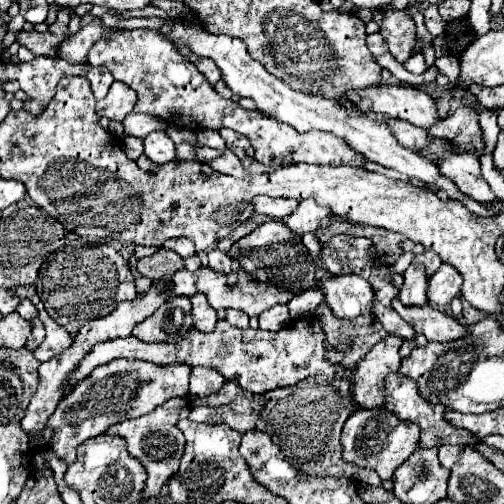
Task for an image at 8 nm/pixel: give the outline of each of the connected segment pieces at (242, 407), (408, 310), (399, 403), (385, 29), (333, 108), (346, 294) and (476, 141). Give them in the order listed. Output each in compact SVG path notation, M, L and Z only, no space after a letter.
M245 394L239 396L233 404L211 408L211 406L195 406L191 408L189 418L193 422L205 422L205 424L227 424L239 434L245 434L249 430L261 428L261 410L265 406L265 394L259 394L257 398L245 398Z
M399 298L391 302L393 310L409 322L417 332L421 332L427 340L435 342L451 342L457 338L467 336L467 328L461 326L455 318L439 312L437 308L431 306L403 306Z
M391 374L385 380L385 402L387 408L391 408L399 420L409 420L409 422L417 422L421 426L421 440L419 446L435 446L435 444L459 444L459 446L467 446L469 442L475 442L475 436L471 432L465 432L463 428L453 428L447 420L445 420L445 408L441 404L431 404L429 400L423 400L423 396L419 396L419 388L417 384L403 376L403 374Z
M393 6L377 8L375 12L383 12L383 22L379 24L379 34L385 38L389 52L395 56L397 62L405 62L413 54L415 42L415 22L413 18L403 12L395 10Z
M175 20L173 30L169 30L169 22L165 22L165 26L159 32L163 36L167 36L167 38L175 38L181 44L187 44L197 56L211 58L217 64L217 68L221 70L223 80L233 90L233 94L253 98L257 102L257 110L261 110L263 114L269 114L271 118L287 122L297 132L309 132L309 130L331 132L337 138L343 138L347 144L351 144L351 148L355 148L357 152L361 152L367 160L377 162L377 164L381 164L385 168L397 170L397 172L405 174L407 178L417 178L417 180L423 180L427 184L435 184L437 188L445 190L451 200L459 200L469 212L473 212L477 216L495 216L495 214L501 212L501 208L503 208L501 200L495 200L493 204L479 204L479 202L467 198L463 192L457 190L457 186L451 180L447 180L447 176L443 176L439 172L439 168L435 168L433 162L429 162L429 160L421 158L419 154L415 154L415 152L399 146L397 140L395 140L395 136L391 136L391 130L387 128L387 124L377 122L377 120L369 120L367 116L361 116L361 114L349 114L335 100L329 100L329 98L323 98L323 96L315 96L315 94L307 94L307 92L291 90L283 80L279 80L273 74L269 74L263 68L263 64L259 64L257 60L253 60L247 54L245 44L239 38L215 36L215 34L205 32L199 26L187 28L181 20Z
M339 274L331 276L325 282L317 282L315 286L323 292L325 304L333 310L337 318L355 318L361 314L371 314L373 290L367 280L353 274Z
M459 106L445 120L441 120L441 124L435 124L435 128L431 128L431 132L427 134L431 136L431 140L451 140L463 152L469 150L477 156L483 156L485 152L485 140L479 126L479 112L475 106Z

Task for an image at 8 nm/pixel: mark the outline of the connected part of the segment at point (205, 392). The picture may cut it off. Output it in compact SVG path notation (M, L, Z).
M193 368L191 372L191 386L189 386L189 404L195 398L209 396L213 392L219 392L219 388L225 384L223 376L215 372L215 368Z

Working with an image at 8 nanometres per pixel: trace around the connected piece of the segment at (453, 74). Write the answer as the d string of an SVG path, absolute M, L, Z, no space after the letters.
M447 54L435 62L435 66L449 78L449 82L457 82L459 78L459 60L453 54Z

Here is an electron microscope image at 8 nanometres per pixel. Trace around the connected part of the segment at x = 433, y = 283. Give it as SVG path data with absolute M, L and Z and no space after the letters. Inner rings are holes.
M441 264L441 268L429 278L429 286L427 286L427 298L429 302L443 306L449 304L459 292L461 292L461 276L459 272L455 272L455 268L451 268L451 264Z

